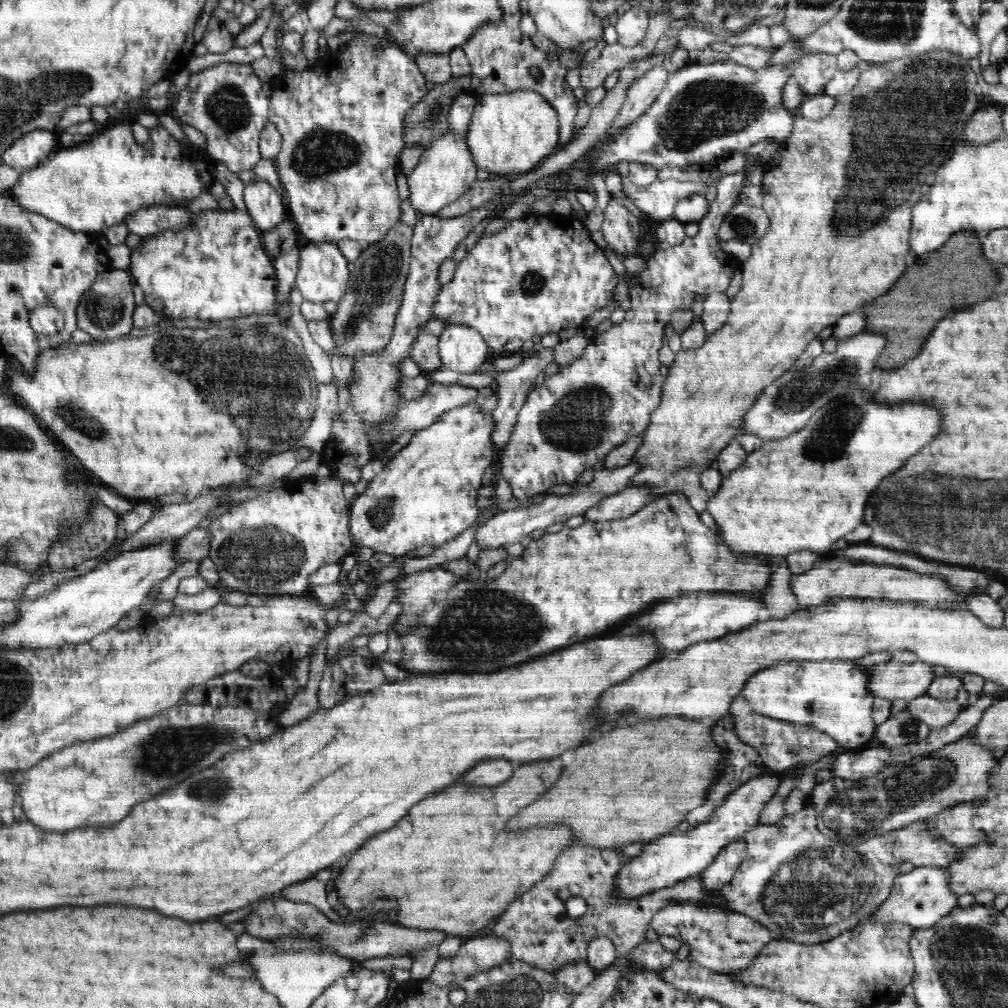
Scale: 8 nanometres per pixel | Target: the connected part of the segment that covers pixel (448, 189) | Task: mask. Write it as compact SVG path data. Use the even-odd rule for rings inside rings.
M450 132L434 141L432 147L426 149L419 160L418 166L407 175L406 184L409 188L407 200L420 214L437 214L437 211L470 190L477 180L479 166L467 138L456 140Z

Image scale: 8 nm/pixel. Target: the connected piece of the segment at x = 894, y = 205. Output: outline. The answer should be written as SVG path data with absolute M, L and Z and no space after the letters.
M937 47L928 49L919 56L900 61L888 61L884 64L870 64L867 69L862 70L856 86L848 94L840 95L837 104L832 111L820 120L807 120L797 116L792 128L790 138L776 152L774 160L764 167L764 179L762 181L763 209L769 218L768 232L755 244L751 245L751 255L744 261L741 289L730 301L730 312L727 321L718 330L707 335L704 344L693 351L678 351L668 369L668 375L664 379L661 401L658 407L651 412L651 422L648 423L637 453L633 456L633 462L640 461L642 470L631 480L629 486L652 485L650 499L664 496L665 493L673 491L684 492L688 502L696 512L704 512L710 502L710 492L702 487L700 474L705 469L716 465L716 456L722 448L726 448L735 434L739 436L739 418L746 409L756 400L758 394L770 385L774 380L781 378L787 370L792 369L798 356L806 350L806 346L814 340L828 326L834 326L844 315L852 311L864 308L872 299L886 295L892 290L902 274L906 272L911 250L911 224L912 207L920 202L922 186L926 186L926 178L930 172L939 170L942 164L930 164L930 162L946 162L946 159L962 144L962 132L968 122L982 106L981 98L974 92L976 88L976 74L972 72L970 64L966 62L967 57L959 56L952 49Z

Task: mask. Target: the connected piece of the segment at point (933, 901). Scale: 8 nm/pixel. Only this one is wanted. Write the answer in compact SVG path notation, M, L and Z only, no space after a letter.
M916 865L910 872L902 873L895 878L895 883L892 887L891 895L888 896L887 900L882 904L882 906L880 906L880 908L878 908L878 910L876 910L876 912L874 912L874 914L870 914L870 916L868 916L868 918L866 918L866 920L864 921L867 921L869 919L870 922L902 922L912 930L916 928L925 928L932 924L936 924L936 921L940 920L941 917L944 917L950 909L956 908L956 903L959 899L958 893L952 891L952 887L950 887L952 886L952 883L950 882L952 882L952 872L950 868L940 867L936 865Z

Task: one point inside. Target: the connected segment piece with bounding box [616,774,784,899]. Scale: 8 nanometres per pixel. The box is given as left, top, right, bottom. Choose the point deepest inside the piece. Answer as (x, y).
(669, 858)

